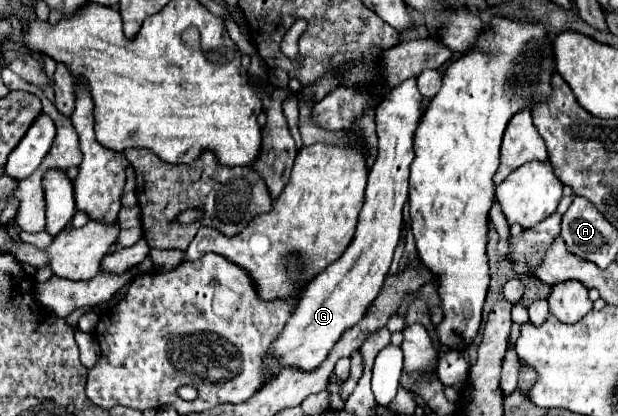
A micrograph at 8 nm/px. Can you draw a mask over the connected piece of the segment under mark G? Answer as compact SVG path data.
M412 76L400 86L392 88L388 96L376 106L378 156L368 176L366 202L358 218L356 236L346 248L346 252L304 288L304 294L300 296L294 314L272 344L272 358L268 360L272 378L284 366L298 366L308 370L324 362L324 358L340 340L344 330L358 324L372 300L378 296L400 238L402 210L408 202L408 166L414 160L412 136L422 116L422 102L424 98L418 92L416 78Z

